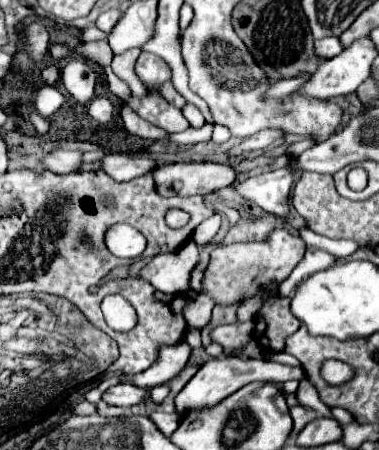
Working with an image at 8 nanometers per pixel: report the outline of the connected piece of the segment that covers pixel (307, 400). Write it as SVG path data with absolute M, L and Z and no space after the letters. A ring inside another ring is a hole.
M308 380L300 382L300 388L298 388L298 392L296 392L296 398L300 400L300 404L304 404L304 406L316 410L320 416L324 416L324 418L334 418L332 412L330 412L330 408L318 398L316 388L314 388Z

